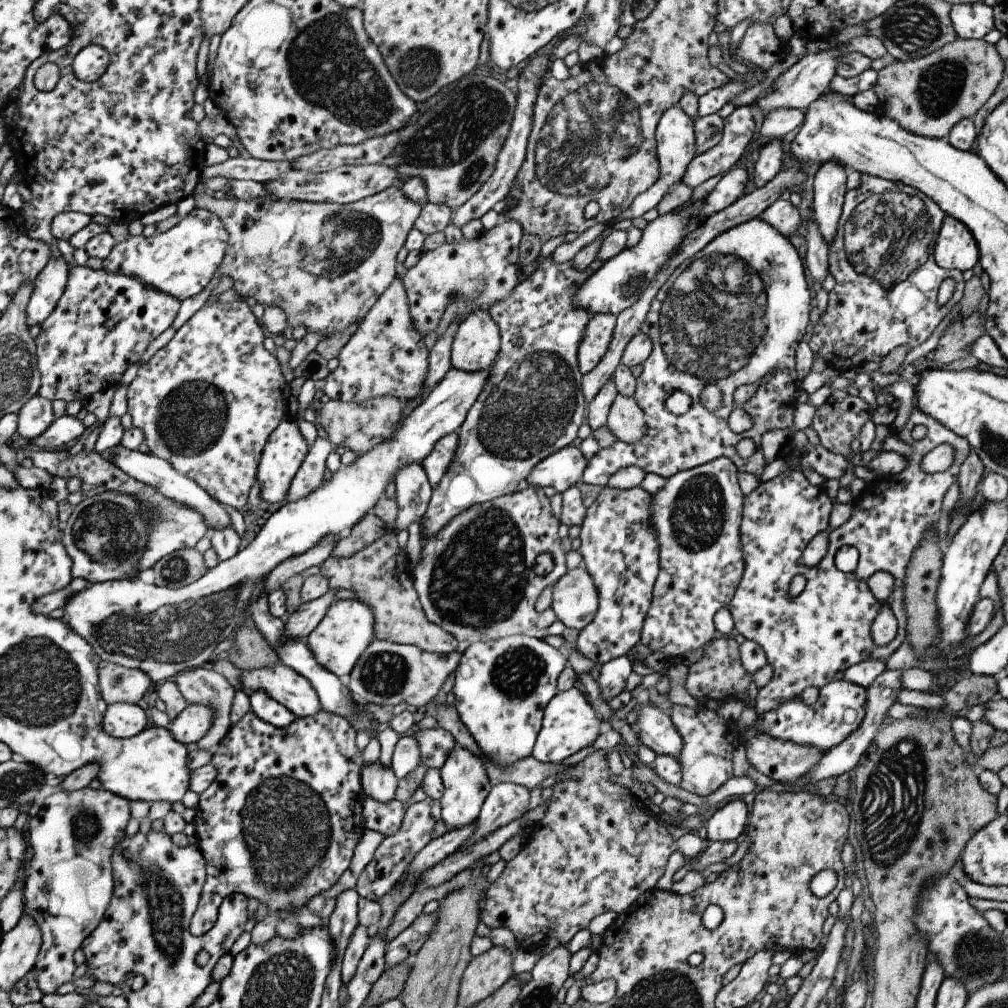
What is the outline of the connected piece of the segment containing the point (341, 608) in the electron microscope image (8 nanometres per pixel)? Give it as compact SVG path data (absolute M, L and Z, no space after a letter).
M358 599L334 601L325 612L324 618L307 636L306 642L320 666L326 667L337 677L350 674L360 655L374 640L375 618L371 608Z

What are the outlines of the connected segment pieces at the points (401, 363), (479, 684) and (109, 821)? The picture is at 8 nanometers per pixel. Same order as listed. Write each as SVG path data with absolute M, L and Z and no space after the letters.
M396 277L342 347L338 367L325 378L324 392L332 400L347 403L382 395L400 398L404 403L415 399L421 395L429 367L424 338L414 328L403 282Z
M519 634L472 643L461 655L452 686L455 707L480 750L499 767L532 755L544 709L559 693L557 680L568 664L565 651Z
M90 787L77 791L59 791L44 799L36 816L28 826L29 846L34 848L34 858L28 879L24 884L23 910L40 927L43 941L33 969L37 983L45 994L56 993L57 988L73 981L76 970L74 952L100 924L112 900L114 878L111 856L118 843L126 836L126 825L131 817L131 801L106 789Z

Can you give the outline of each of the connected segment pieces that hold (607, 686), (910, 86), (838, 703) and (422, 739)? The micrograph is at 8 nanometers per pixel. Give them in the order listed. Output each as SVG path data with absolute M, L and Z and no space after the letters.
M622 655L602 665L597 685L599 686L602 698L607 703L625 690L626 680L628 680L632 670L633 662L626 655Z
M960 39L944 45L940 50L906 62L894 61L878 71L875 90L878 102L877 111L884 114L915 135L931 139L946 139L957 122L964 117L972 117L992 96L1004 74L1005 62L996 50L984 39Z
M834 678L827 685L819 689L819 697L815 704L806 706L800 697L789 699L770 712L758 715L756 724L761 728L761 734L779 738L781 741L792 741L797 745L810 745L828 752L846 740L861 724L865 717L867 692L864 687L846 682L844 679Z
M440 726L414 733L421 762L428 769L441 769L450 751L456 746L454 737Z

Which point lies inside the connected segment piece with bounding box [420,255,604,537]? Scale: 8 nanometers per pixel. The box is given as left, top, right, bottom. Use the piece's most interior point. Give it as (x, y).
(531, 406)

